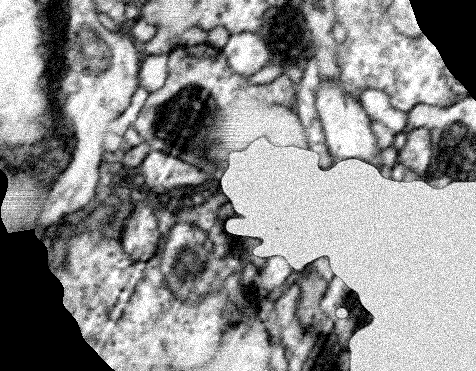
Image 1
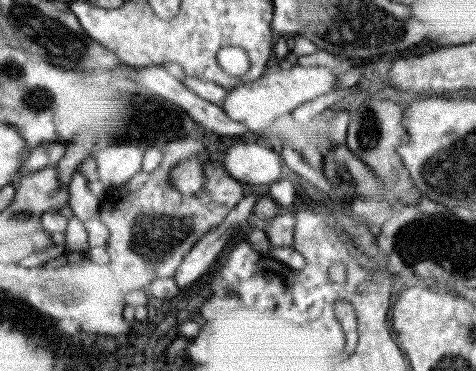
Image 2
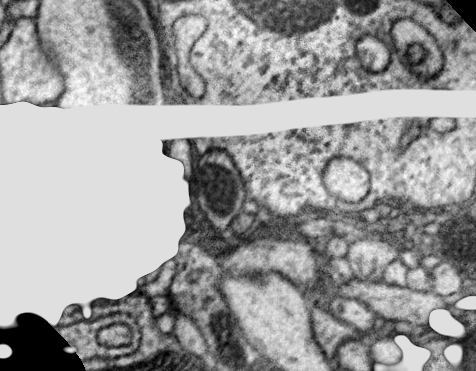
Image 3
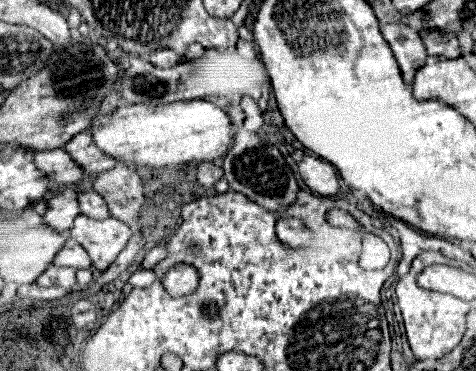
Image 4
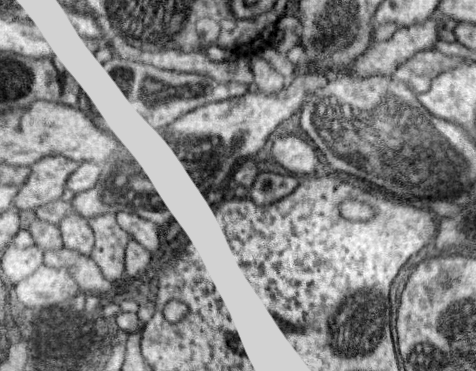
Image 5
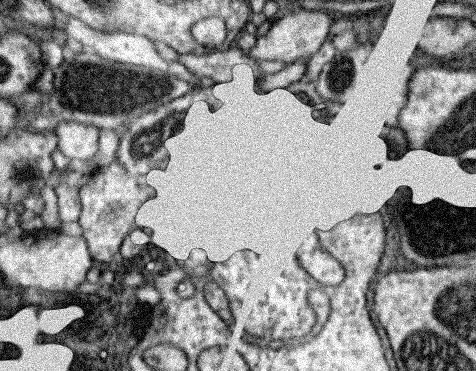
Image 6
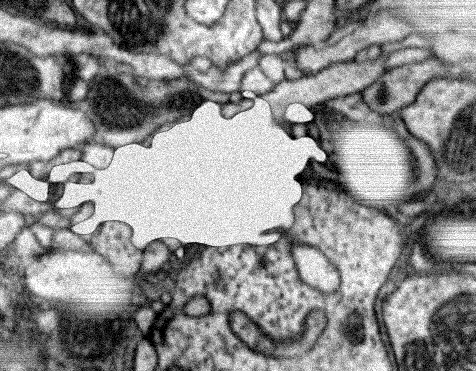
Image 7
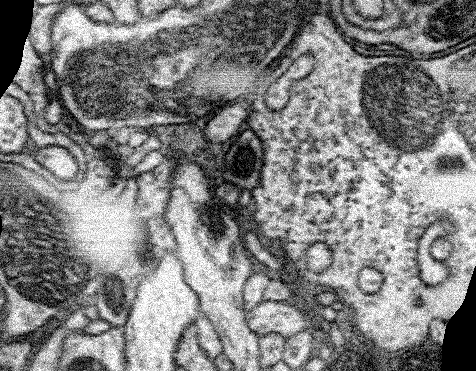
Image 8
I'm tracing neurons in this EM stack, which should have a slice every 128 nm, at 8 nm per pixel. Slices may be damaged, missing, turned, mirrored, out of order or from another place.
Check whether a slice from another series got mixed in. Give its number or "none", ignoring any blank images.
none

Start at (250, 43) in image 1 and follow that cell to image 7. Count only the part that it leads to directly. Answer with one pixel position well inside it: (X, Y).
(99, 163)

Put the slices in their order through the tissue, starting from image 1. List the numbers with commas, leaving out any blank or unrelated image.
1, 2, 6, 7, 5, 8, 3, 4

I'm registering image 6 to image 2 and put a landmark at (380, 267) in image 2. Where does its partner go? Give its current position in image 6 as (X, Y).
(376, 238)

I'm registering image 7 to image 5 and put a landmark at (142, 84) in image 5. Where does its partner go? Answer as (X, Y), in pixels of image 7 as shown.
(132, 93)

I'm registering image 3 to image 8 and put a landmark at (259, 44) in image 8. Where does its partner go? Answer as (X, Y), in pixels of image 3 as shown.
(141, 62)

